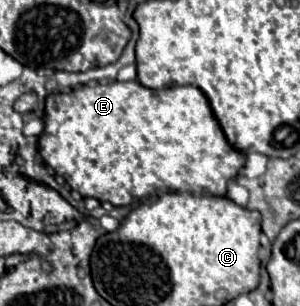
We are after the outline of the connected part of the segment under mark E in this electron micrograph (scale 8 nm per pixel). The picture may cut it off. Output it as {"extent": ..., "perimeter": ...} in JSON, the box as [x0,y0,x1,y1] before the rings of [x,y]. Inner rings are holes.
{"extent":[39,81,243,207],"perimeter":[[[139,81],[81,85],[71,93],[47,95],[43,119],[45,127],[39,137],[39,155],[43,163],[81,197],[93,197],[115,207],[133,205],[143,195],[157,189],[187,191],[193,195],[225,195],[227,181],[243,167],[243,153],[227,143],[207,97],[201,89],[191,85],[161,91],[147,89]]]}

